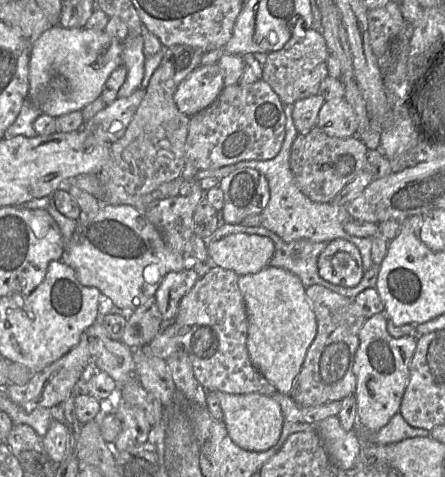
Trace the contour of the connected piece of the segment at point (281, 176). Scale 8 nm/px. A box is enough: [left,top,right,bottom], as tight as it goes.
[195,104,373,272]

